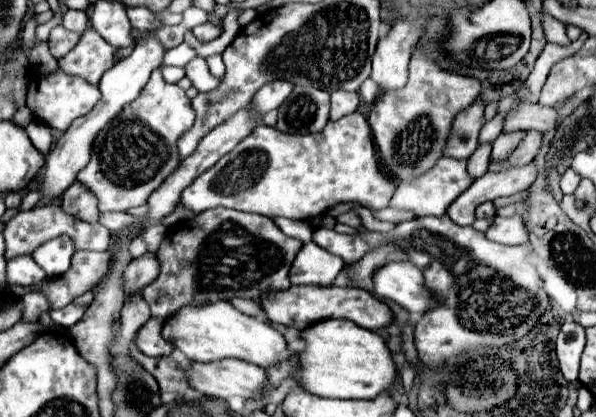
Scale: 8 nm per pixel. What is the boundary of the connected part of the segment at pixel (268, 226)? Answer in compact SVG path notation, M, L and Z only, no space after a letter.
M231 208L205 210L193 220L181 222L177 232L171 228L157 250L161 272L157 280L141 290L151 308L151 318L141 326L141 332L137 332L135 346L147 356L169 356L173 346L161 338L161 326L181 306L227 300L233 296L257 300L265 288L289 288L289 270L301 246L301 240L285 236L271 218Z

